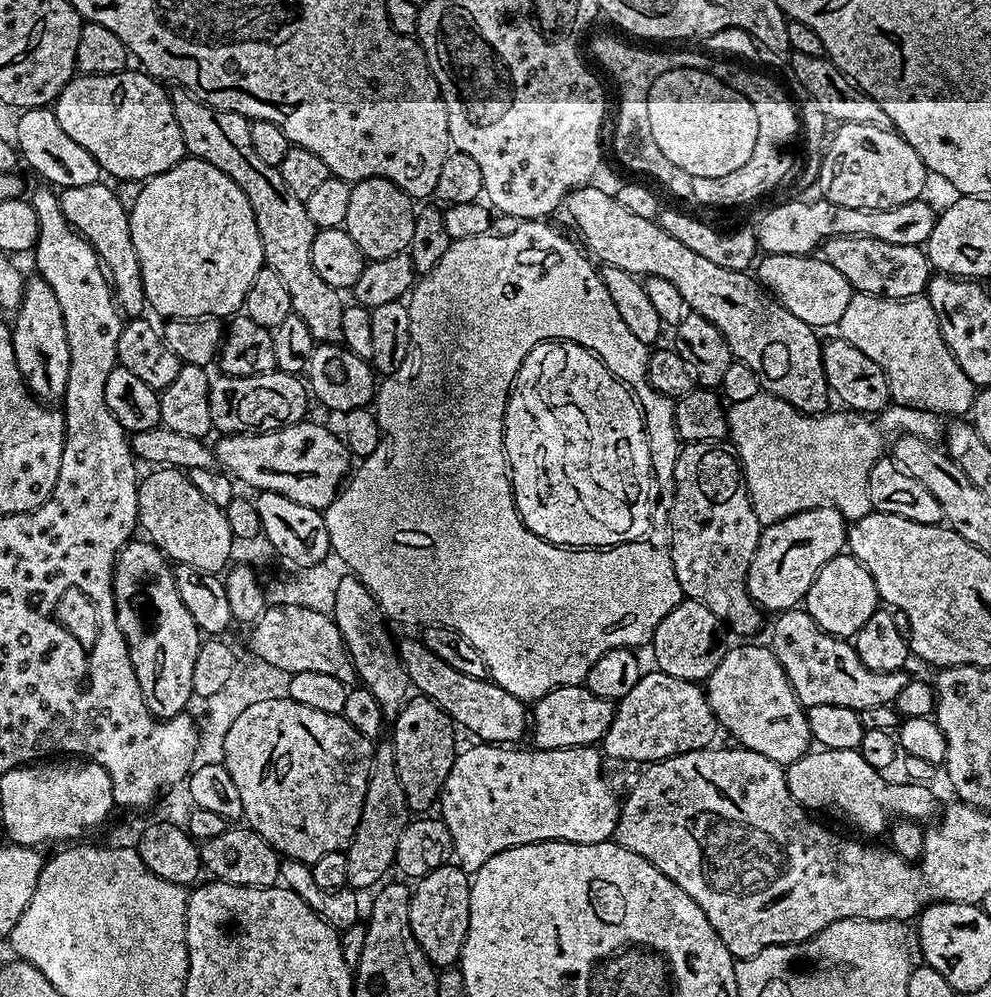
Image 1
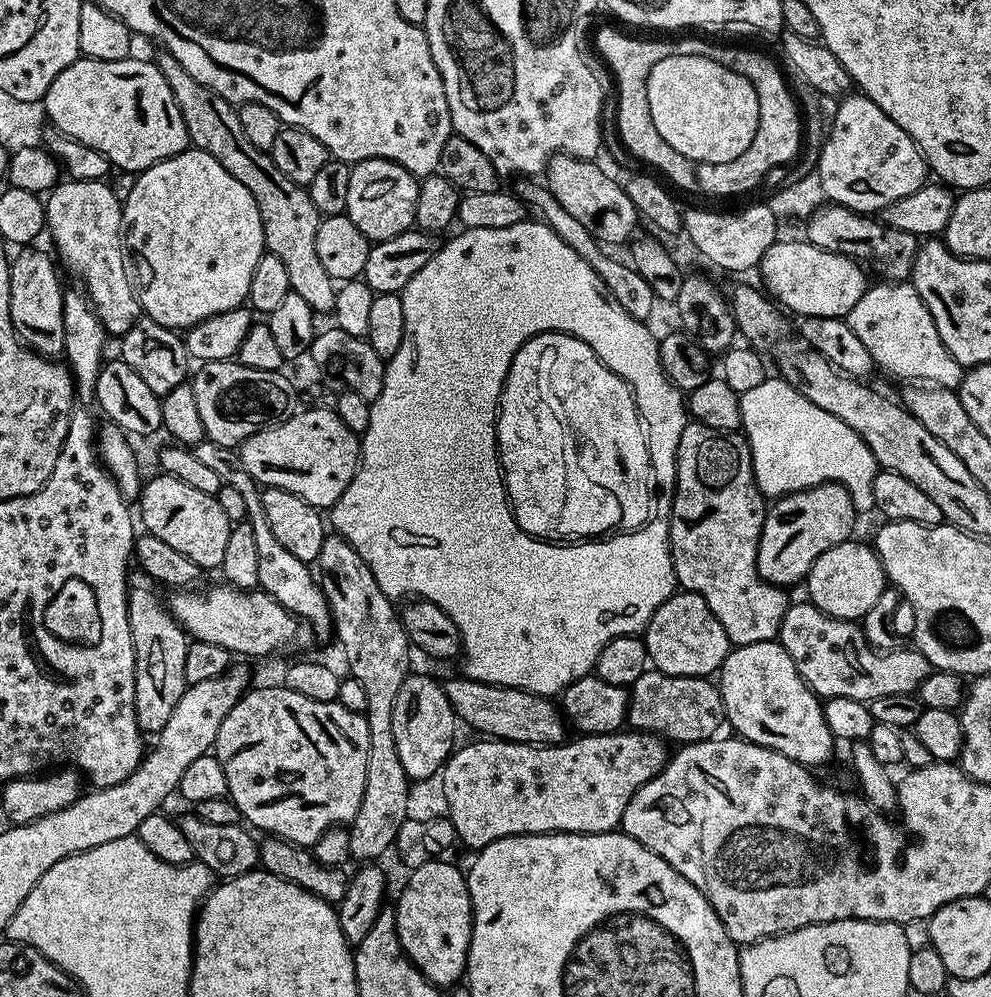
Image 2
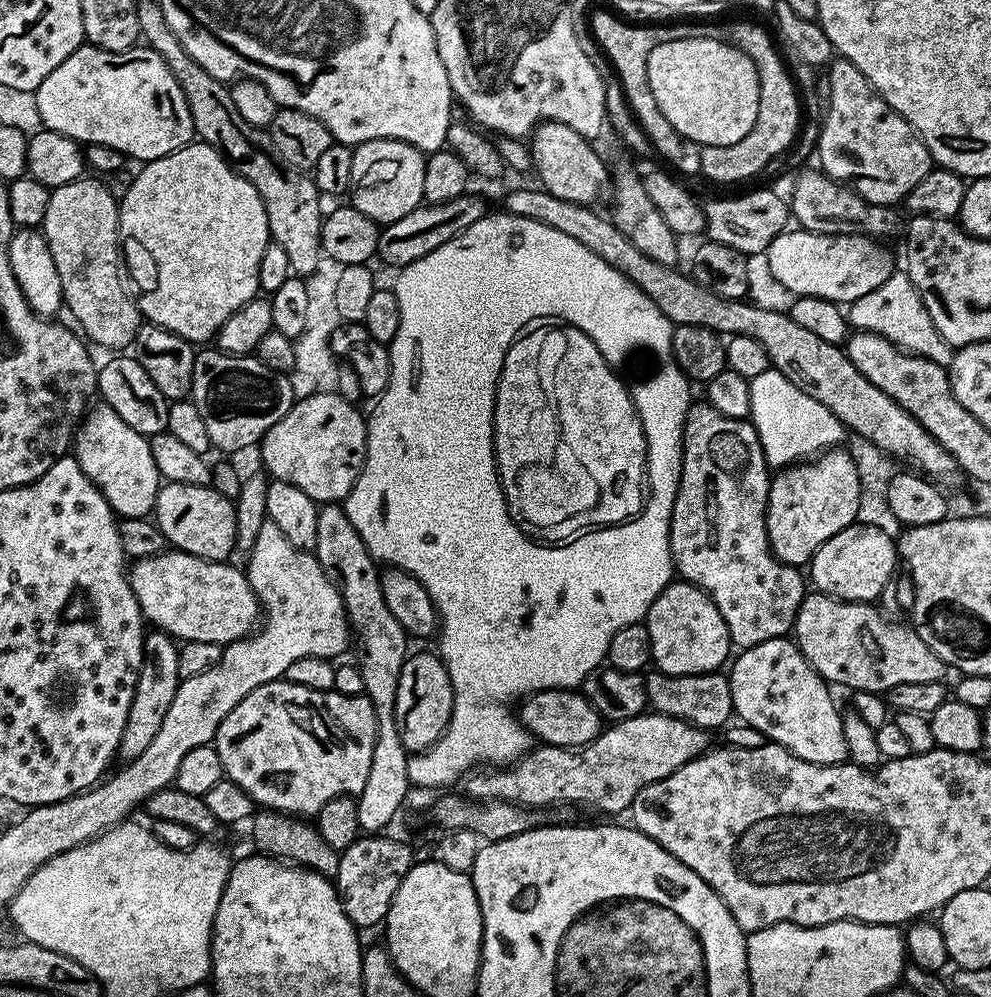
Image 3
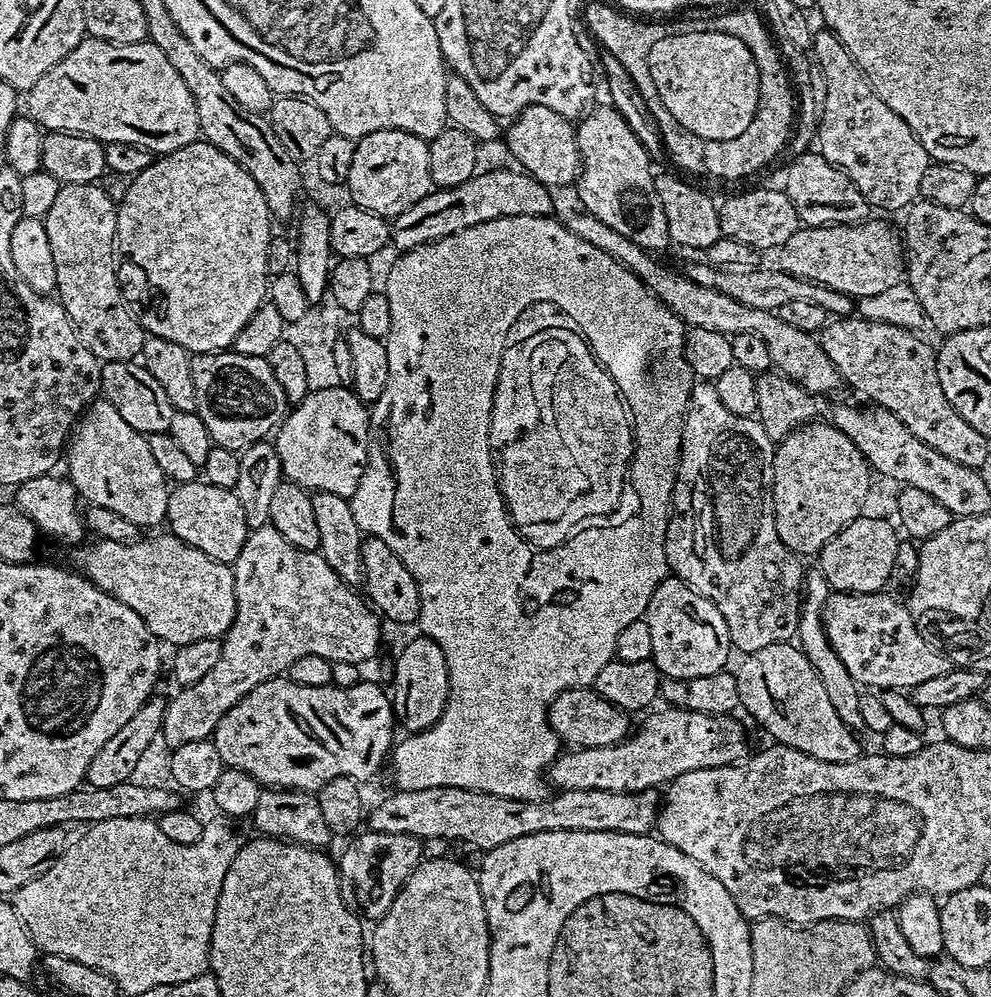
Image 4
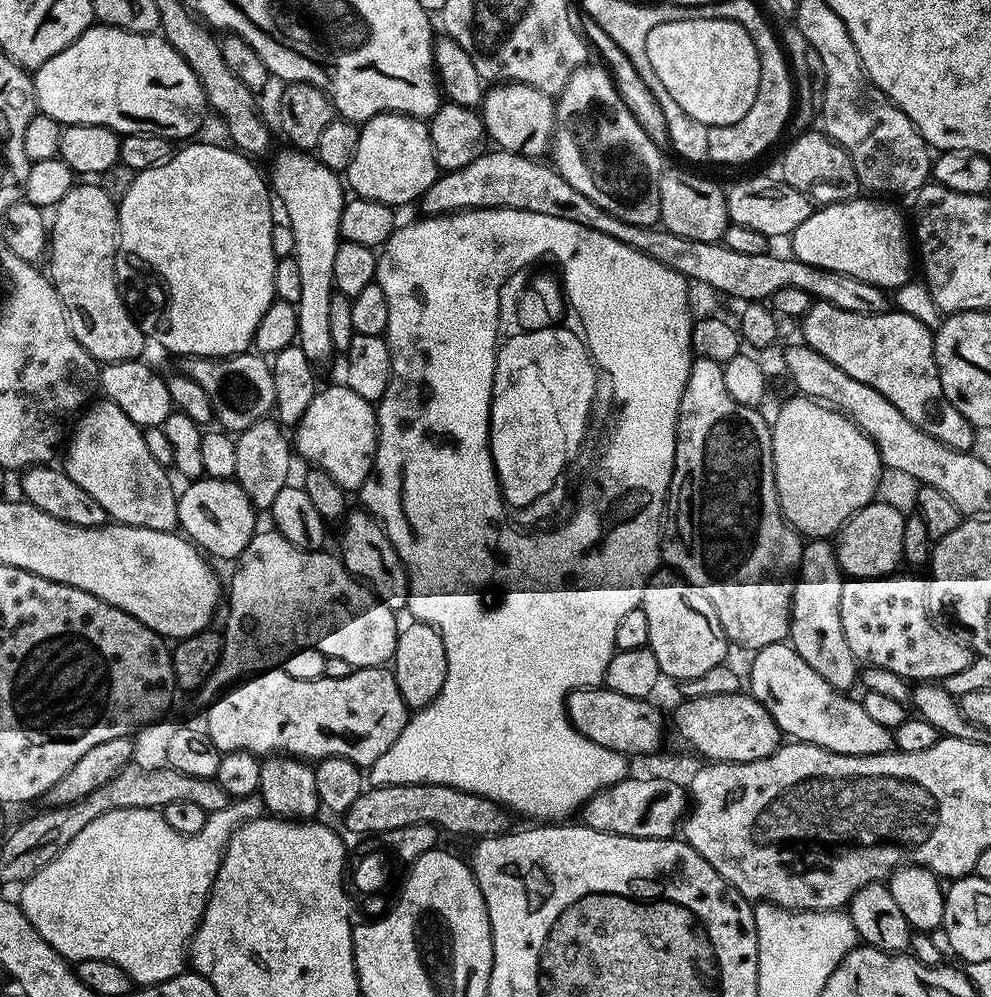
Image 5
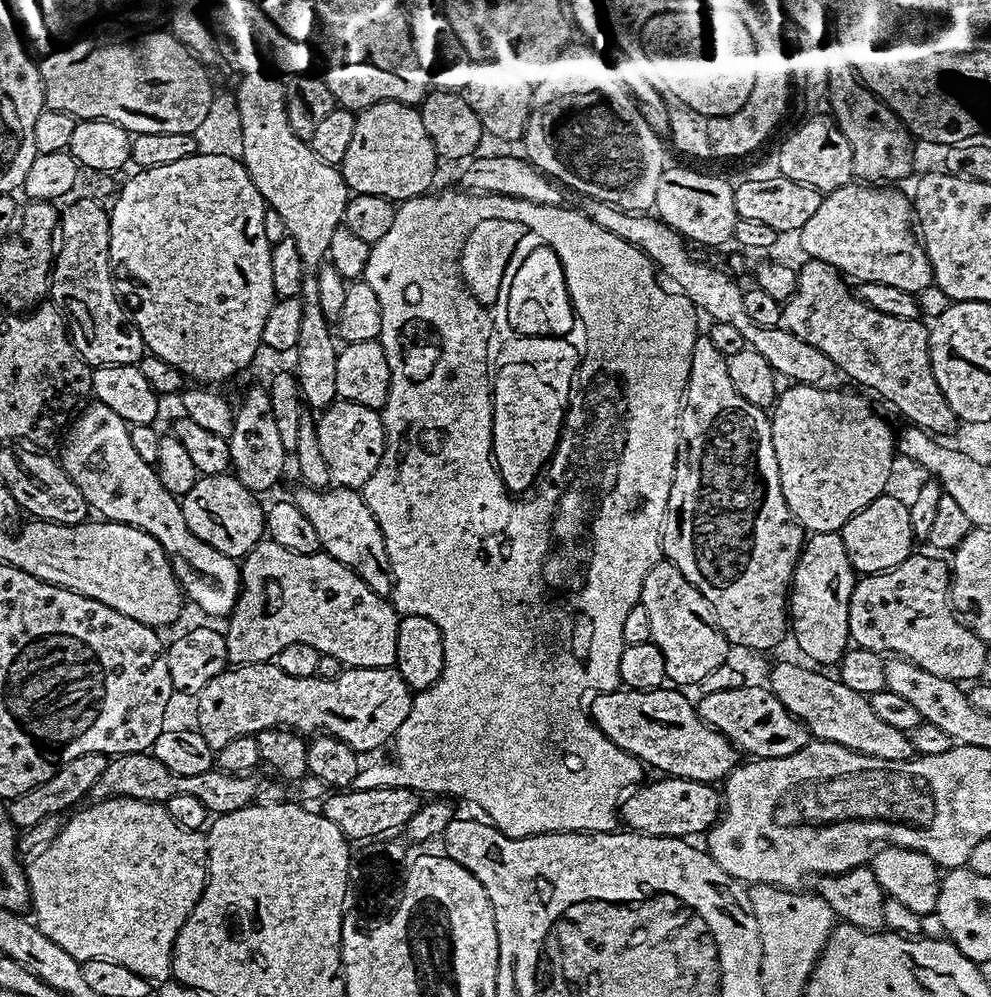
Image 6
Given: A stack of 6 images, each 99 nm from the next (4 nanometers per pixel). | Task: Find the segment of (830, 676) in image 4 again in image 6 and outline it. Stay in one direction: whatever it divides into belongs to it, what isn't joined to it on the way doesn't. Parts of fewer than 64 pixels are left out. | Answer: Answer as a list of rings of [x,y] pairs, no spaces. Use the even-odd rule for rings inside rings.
[[[814,532],[804,541],[804,547],[800,549],[800,557],[796,559],[796,568],[792,572],[792,583],[790,585],[790,636],[796,639],[796,644],[812,660],[817,660],[820,664],[835,665],[844,657],[845,652],[850,647],[850,637],[848,634],[848,611],[850,610],[850,594],[854,590],[858,579],[858,573],[850,562],[850,554],[846,554],[846,546],[842,542],[839,532]]]

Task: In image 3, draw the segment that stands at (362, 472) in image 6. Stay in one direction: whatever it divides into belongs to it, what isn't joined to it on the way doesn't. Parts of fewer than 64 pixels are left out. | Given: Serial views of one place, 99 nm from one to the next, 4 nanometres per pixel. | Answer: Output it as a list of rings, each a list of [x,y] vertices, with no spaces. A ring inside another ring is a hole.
[[[335,391],[315,393],[304,399],[297,399],[292,409],[261,438],[258,445],[260,456],[264,459],[263,471],[272,480],[290,482],[302,490],[302,494],[310,494],[310,498],[321,505],[347,500],[350,490],[364,469],[364,455],[368,449],[368,425],[365,417],[360,417],[361,409],[357,405],[346,402]]]

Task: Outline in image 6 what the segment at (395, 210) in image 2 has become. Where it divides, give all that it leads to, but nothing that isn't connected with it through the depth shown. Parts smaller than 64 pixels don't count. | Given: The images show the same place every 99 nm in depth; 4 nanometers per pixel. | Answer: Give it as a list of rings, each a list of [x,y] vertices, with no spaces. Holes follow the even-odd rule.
[[[393,100],[378,102],[356,117],[354,135],[346,158],[338,165],[340,173],[355,195],[378,194],[393,202],[412,200],[429,191],[436,176],[438,157],[419,111],[413,105]]]

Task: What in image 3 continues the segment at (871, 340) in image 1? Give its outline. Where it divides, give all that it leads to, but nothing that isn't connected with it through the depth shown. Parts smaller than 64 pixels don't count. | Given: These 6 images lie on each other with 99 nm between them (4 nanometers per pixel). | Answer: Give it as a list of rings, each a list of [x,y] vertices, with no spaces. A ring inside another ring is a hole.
[[[893,271],[892,276],[886,278],[882,286],[878,286],[878,290],[870,290],[870,294],[862,294],[862,298],[847,305],[846,319],[853,329],[878,334],[896,348],[914,356],[945,366],[952,361],[954,349],[938,334],[914,282],[910,282],[907,271]]]

